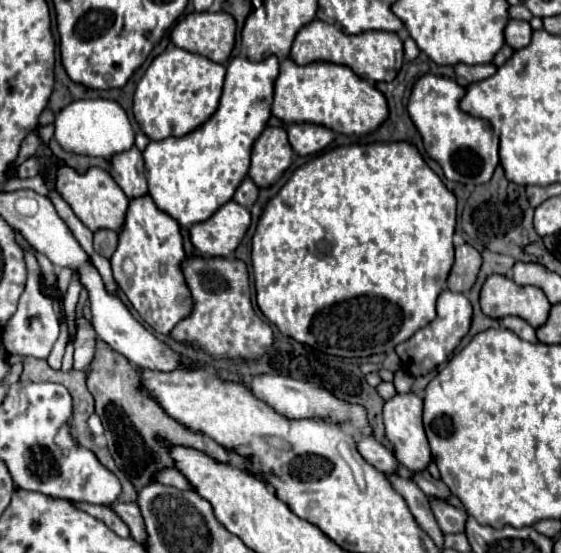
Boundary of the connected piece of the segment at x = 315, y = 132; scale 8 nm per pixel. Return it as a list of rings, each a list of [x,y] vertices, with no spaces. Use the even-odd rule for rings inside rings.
[[[290,125],[288,141],[298,155],[314,155],[324,151],[334,139],[334,133],[322,125]]]

